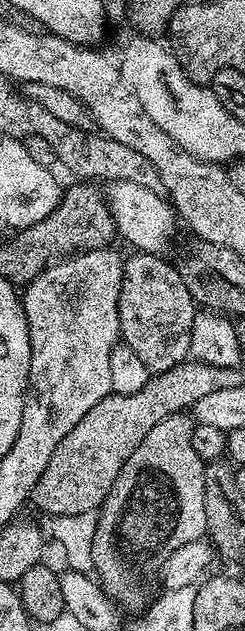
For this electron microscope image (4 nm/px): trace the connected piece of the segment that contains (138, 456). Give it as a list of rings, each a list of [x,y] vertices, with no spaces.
[[[177,413],[158,421],[150,433],[142,437],[142,443],[122,465],[114,485],[106,493],[104,503],[98,509],[96,528],[92,545],[92,566],[100,588],[108,594],[117,608],[125,612],[140,613],[148,607],[150,596],[140,584],[136,574],[140,571],[140,562],[147,555],[167,557],[172,554],[173,547],[186,545],[191,539],[201,538],[206,532],[206,501],[204,500],[204,464],[198,457],[192,444],[194,423],[187,414]]]

